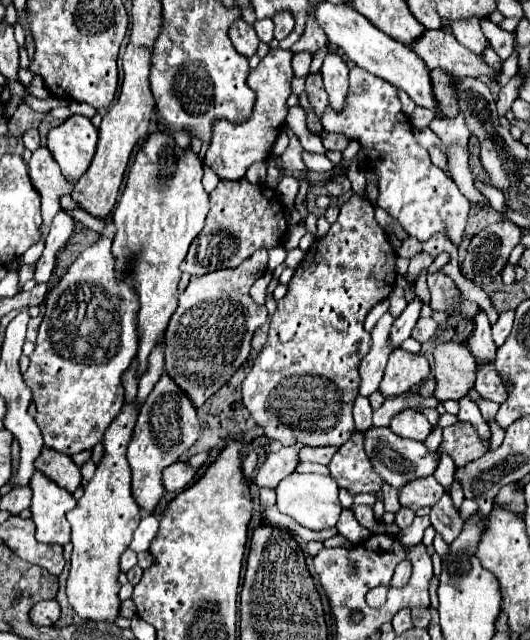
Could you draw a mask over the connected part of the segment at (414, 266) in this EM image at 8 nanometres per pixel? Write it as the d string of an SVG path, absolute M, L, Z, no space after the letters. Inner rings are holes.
M419 252L419 254L415 254L413 258L411 258L411 264L409 264L409 270L407 270L407 274L405 274L405 278L407 278L407 288L413 288L413 280L417 278L417 274L423 270L423 268L429 268L429 264L433 262L433 258L427 254L427 252Z

